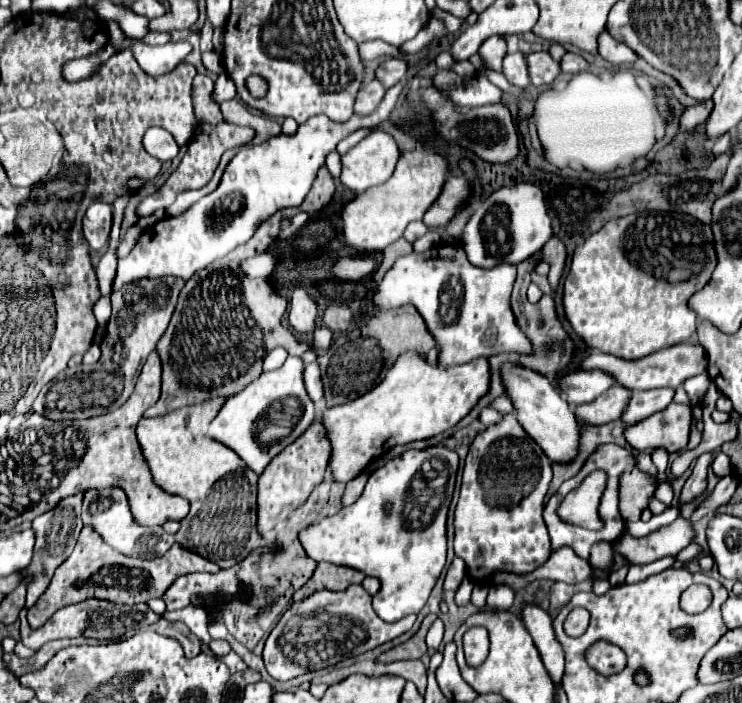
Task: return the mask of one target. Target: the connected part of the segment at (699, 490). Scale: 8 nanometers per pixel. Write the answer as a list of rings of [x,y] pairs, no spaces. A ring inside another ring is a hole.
[[[704,454],[696,462],[696,466],[692,470],[692,476],[686,480],[686,484],[684,484],[682,492],[680,492],[680,504],[688,504],[688,502],[692,502],[694,498],[698,498],[698,496],[702,496],[706,492],[706,486],[708,486],[706,470],[708,470],[708,466],[710,466],[710,456]]]

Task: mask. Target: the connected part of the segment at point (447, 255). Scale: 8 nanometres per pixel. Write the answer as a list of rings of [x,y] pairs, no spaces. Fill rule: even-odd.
[[[438,244],[438,246],[434,246],[422,254],[412,252],[408,256],[396,258],[396,262],[392,264],[392,268],[386,272],[384,280],[376,288],[372,302],[374,302],[374,306],[378,306],[382,310],[400,308],[406,304],[420,310],[420,316],[424,318],[428,332],[436,340],[436,348],[438,348],[436,366],[440,366],[440,368],[458,366],[458,364],[470,362],[470,360],[480,358],[480,356],[492,356],[492,354],[502,354],[502,352],[514,352],[514,354],[530,356],[532,354],[532,342],[520,330],[516,316],[512,312],[512,306],[510,306],[510,294],[512,294],[514,280],[516,280],[516,266],[504,264],[504,266],[494,266],[490,270],[476,268],[468,262],[460,244],[456,244],[456,246]]]

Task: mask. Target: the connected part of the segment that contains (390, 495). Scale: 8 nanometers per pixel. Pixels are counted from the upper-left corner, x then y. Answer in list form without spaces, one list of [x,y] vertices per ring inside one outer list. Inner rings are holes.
[[[444,446],[406,450],[370,474],[362,496],[352,506],[302,530],[300,542],[316,562],[350,566],[378,578],[382,586],[372,602],[374,612],[384,622],[418,614],[446,562],[446,514],[456,470],[458,454]],[[426,464],[428,470],[424,472]],[[418,472],[420,478],[416,478]],[[386,504],[390,504],[390,510],[386,510]]]

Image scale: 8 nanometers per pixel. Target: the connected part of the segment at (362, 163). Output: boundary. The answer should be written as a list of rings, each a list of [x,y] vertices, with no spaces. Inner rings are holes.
[[[372,130],[342,156],[340,182],[354,192],[364,192],[366,188],[378,186],[392,176],[398,156],[398,146],[390,134]]]

